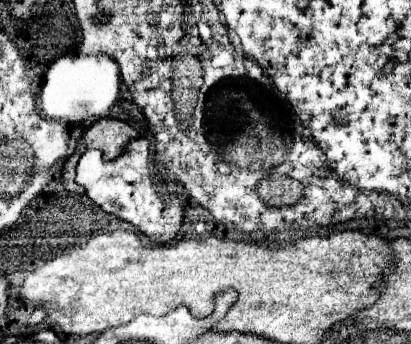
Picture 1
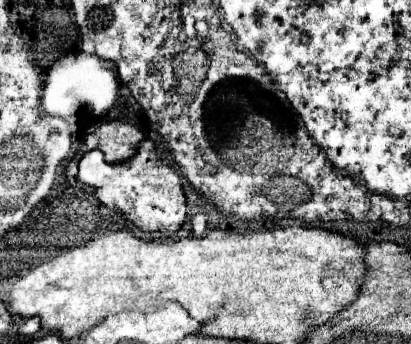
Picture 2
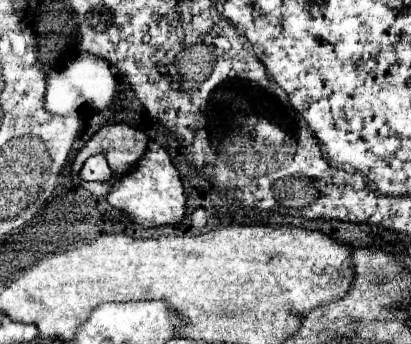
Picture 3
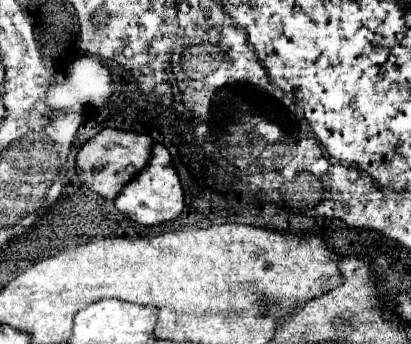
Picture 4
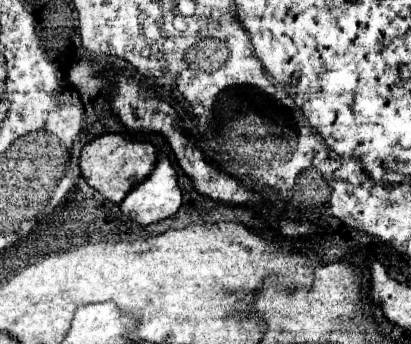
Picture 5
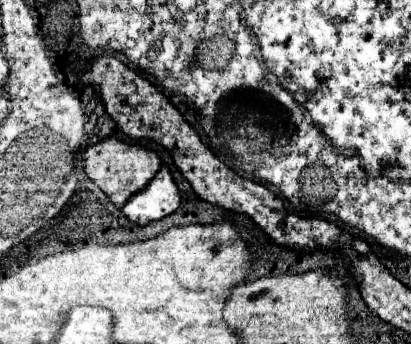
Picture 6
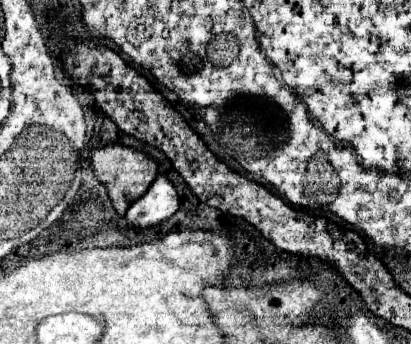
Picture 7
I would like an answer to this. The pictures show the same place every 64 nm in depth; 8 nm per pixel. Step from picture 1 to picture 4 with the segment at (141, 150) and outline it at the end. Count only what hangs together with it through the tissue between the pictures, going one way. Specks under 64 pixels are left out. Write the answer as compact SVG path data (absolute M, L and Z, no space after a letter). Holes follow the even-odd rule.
M162 144L152 146L152 154L148 158L148 164L128 182L122 192L114 198L114 206L126 214L130 220L142 224L142 226L154 226L168 220L174 220L184 210L184 192L180 186L180 178L170 162L170 152Z

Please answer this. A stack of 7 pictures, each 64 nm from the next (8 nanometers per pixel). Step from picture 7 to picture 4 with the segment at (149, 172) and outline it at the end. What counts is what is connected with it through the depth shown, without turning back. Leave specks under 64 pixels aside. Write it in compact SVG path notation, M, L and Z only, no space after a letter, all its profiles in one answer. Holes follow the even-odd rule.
M104 128L100 134L90 138L80 148L76 156L76 174L84 186L112 200L118 196L116 192L120 192L124 184L128 184L128 180L132 180L146 166L150 150L152 150L152 138L146 134L118 130L118 128ZM94 166L100 166L102 170L94 172Z

